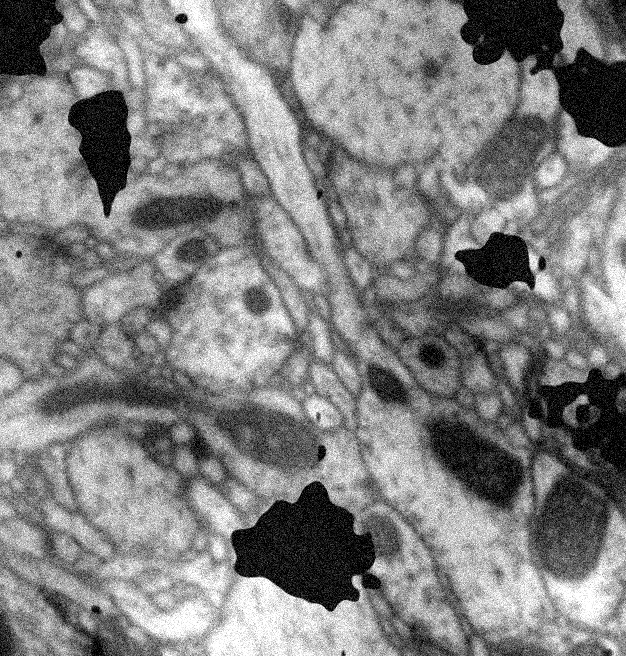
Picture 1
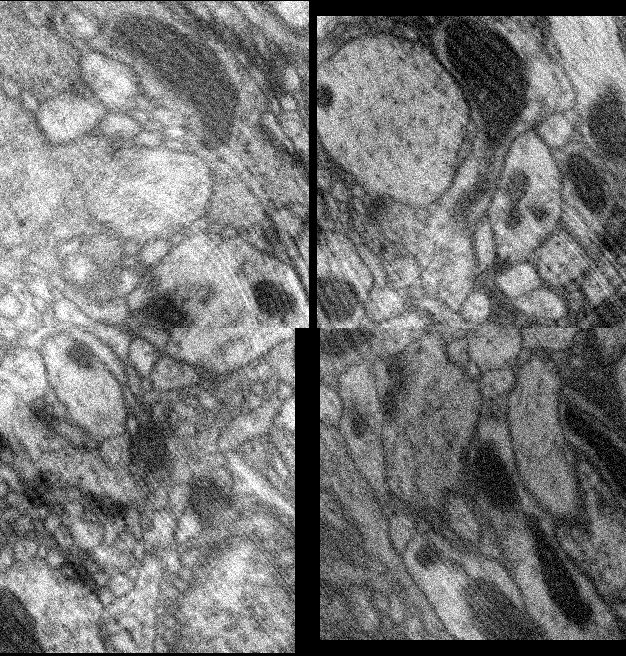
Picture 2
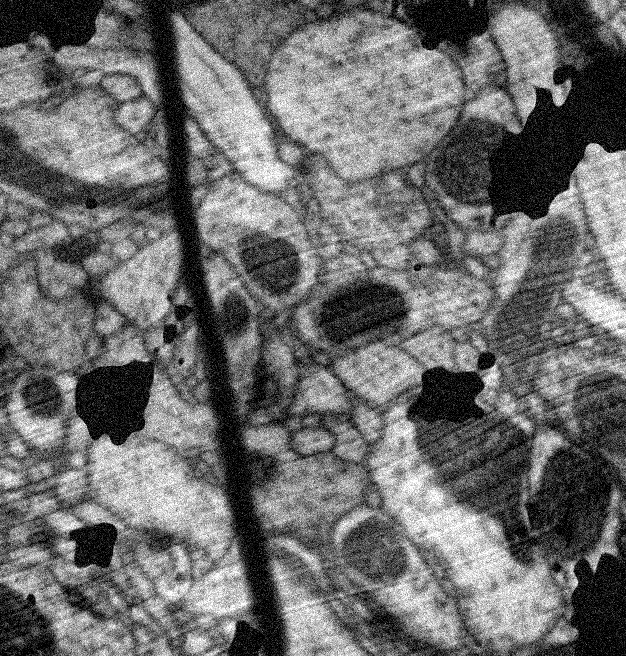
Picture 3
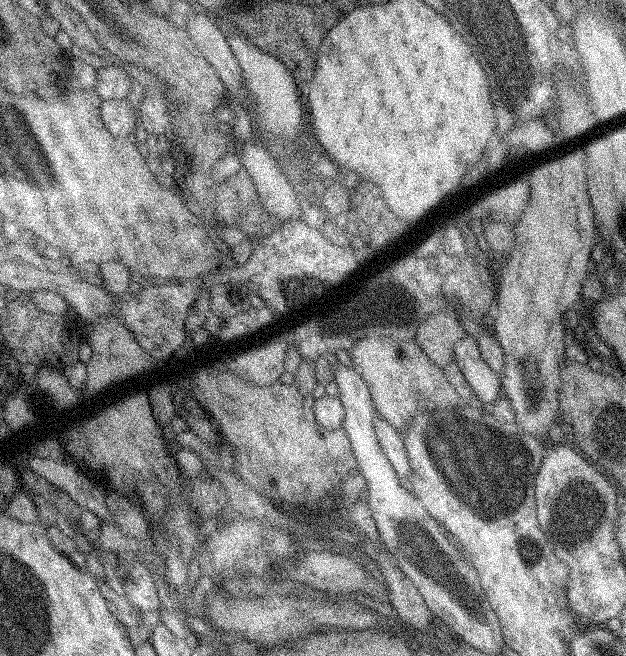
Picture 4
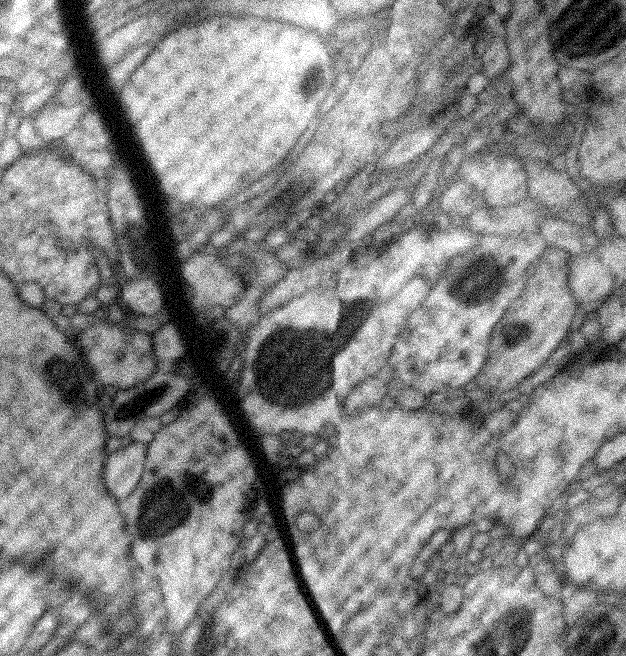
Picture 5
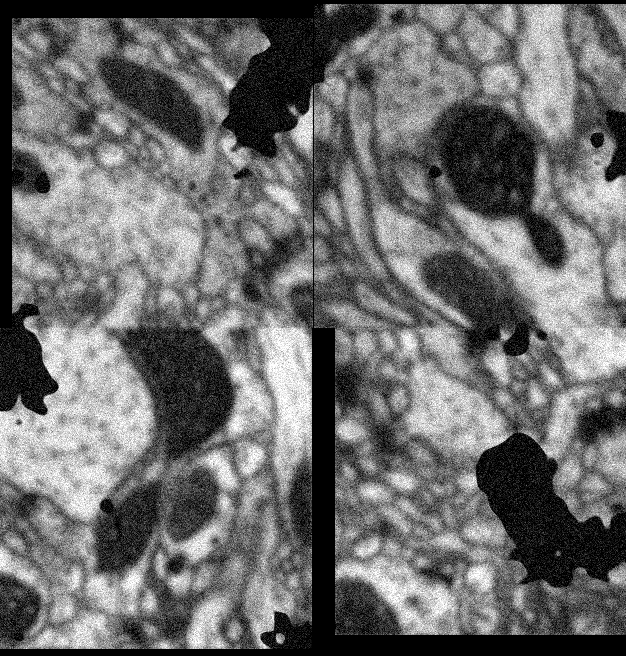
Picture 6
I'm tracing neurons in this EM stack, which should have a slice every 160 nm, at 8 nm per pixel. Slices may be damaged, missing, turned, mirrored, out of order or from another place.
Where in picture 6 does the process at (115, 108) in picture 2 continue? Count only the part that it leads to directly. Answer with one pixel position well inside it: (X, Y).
(112, 122)

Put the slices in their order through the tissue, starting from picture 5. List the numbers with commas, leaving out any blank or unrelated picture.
5, 2, 6, 4, 3, 1

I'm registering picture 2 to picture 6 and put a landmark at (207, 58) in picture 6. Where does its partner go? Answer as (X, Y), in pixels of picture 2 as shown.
(244, 30)

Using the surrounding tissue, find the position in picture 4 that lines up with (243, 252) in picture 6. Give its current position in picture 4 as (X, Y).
(246, 259)

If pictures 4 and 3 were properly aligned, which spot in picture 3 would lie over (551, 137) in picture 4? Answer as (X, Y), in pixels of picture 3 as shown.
(516, 121)

